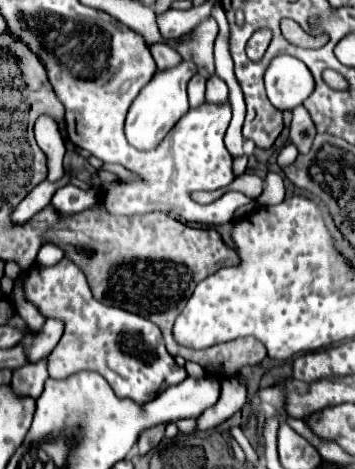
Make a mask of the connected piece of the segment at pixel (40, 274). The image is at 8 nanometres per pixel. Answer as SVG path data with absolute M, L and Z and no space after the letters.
M63 258L55 266L31 266L23 274L23 296L45 318L57 318L65 324L63 338L47 358L51 378L67 378L81 370L115 372L101 376L105 376L119 398L131 398L139 404L153 400L165 388L187 378L185 368L177 366L165 350L161 330L137 314L95 300L87 278L71 260Z

